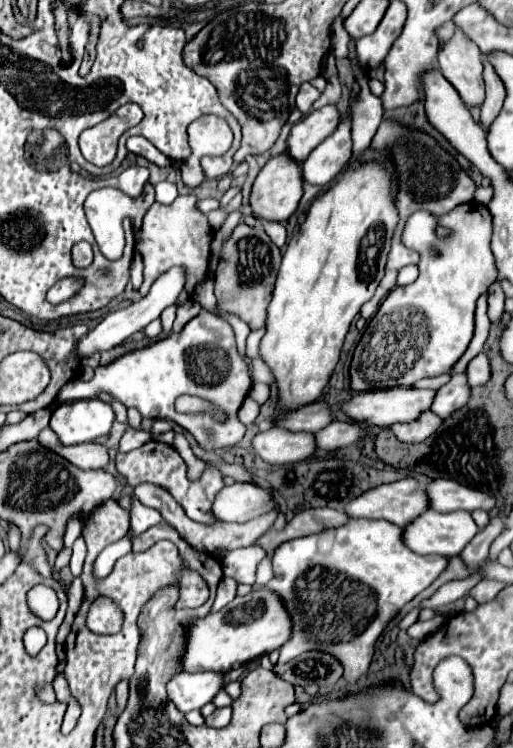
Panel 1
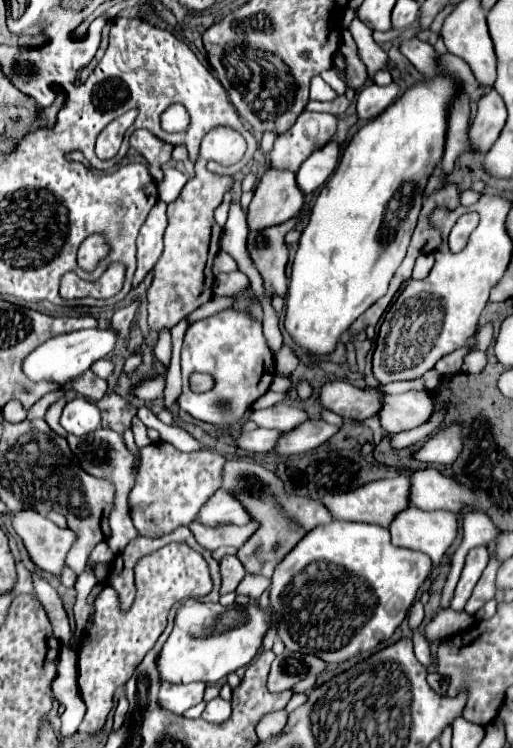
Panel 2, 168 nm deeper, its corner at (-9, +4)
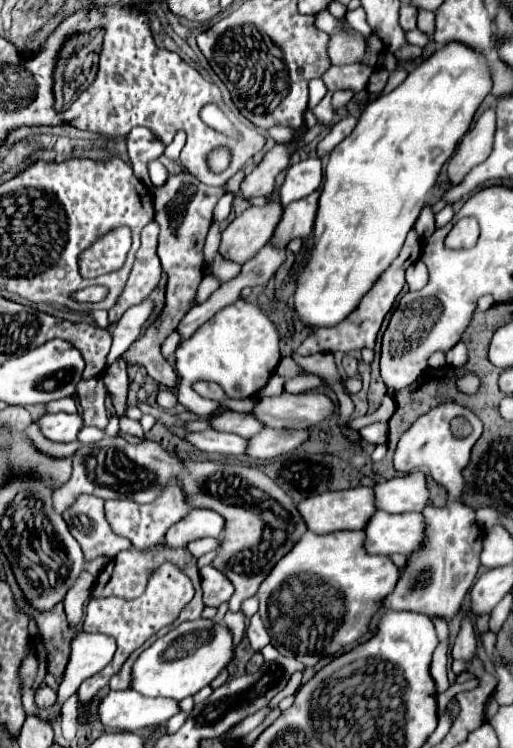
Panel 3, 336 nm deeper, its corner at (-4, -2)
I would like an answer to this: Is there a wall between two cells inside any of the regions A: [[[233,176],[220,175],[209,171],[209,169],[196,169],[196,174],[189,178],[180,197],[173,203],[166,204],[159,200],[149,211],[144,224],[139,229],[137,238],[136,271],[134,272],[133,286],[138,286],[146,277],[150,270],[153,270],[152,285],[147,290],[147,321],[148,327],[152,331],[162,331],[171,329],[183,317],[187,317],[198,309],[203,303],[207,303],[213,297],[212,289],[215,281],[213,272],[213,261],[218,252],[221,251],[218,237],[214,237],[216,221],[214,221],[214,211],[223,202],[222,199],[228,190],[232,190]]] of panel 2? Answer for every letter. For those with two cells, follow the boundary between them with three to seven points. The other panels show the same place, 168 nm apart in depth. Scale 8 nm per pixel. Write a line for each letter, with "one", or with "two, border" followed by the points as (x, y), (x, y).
A: two, border (167, 204), (165, 212), (166, 226), (162, 234), (162, 252), (152, 267), (153, 269)

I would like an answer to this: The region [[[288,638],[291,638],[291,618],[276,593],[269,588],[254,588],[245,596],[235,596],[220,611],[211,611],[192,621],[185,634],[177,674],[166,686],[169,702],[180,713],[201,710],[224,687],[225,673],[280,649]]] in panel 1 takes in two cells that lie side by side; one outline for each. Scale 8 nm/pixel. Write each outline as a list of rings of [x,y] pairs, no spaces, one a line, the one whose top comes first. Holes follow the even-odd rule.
[[[254,588],[245,596],[235,596],[235,599],[220,611],[211,611],[205,617],[192,621],[185,634],[184,650],[180,656],[177,672],[225,674],[232,669],[246,666],[247,663],[260,658],[265,653],[269,654],[271,651],[280,649],[288,638],[291,638],[291,618],[285,611],[279,597],[276,596],[276,593],[272,593],[269,588]]]
[[[177,672],[166,686],[168,700],[180,713],[201,710],[224,687],[223,675],[212,672]]]

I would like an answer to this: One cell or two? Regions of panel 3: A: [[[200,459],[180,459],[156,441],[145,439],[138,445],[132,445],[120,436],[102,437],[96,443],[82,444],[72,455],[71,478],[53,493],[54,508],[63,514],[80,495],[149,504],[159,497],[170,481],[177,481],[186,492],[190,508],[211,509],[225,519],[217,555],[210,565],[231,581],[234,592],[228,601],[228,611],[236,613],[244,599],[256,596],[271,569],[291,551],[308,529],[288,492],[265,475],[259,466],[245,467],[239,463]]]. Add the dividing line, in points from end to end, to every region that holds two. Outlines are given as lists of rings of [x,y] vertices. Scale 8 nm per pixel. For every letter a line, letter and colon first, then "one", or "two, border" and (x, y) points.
A: one

